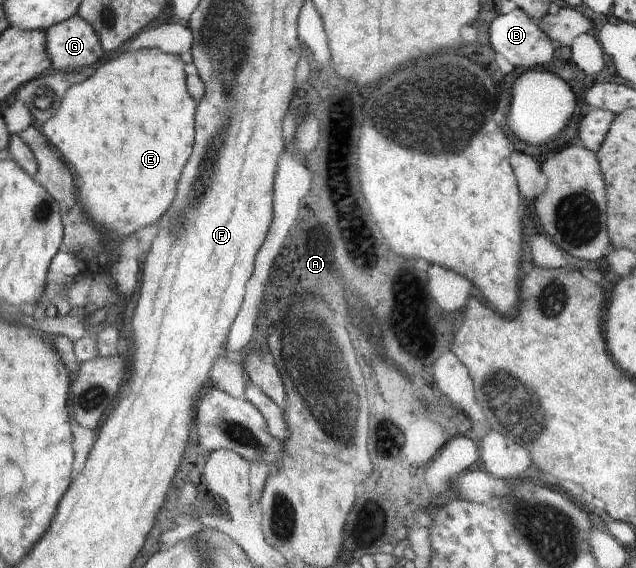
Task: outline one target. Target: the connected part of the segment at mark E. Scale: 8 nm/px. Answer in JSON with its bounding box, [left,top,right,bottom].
[40,48,197,239]

